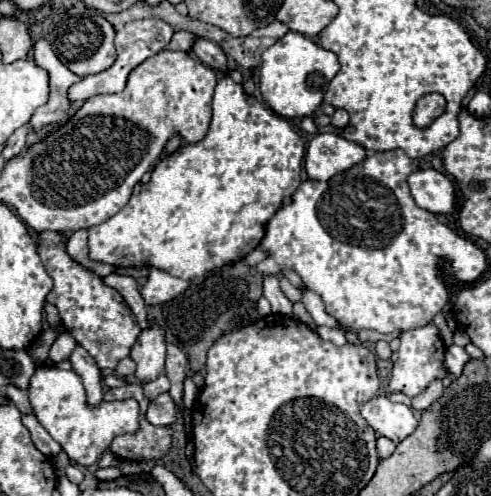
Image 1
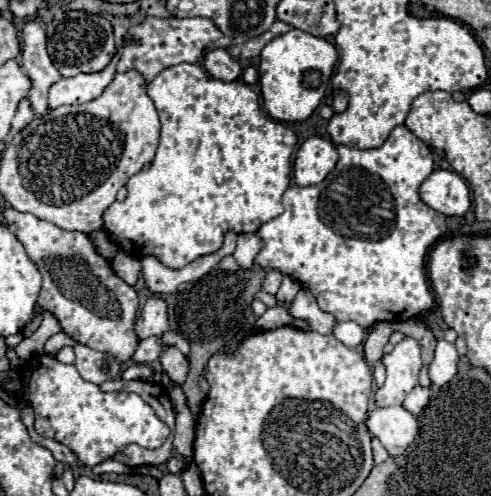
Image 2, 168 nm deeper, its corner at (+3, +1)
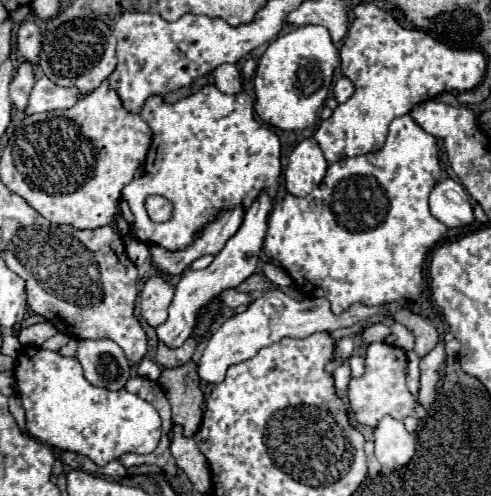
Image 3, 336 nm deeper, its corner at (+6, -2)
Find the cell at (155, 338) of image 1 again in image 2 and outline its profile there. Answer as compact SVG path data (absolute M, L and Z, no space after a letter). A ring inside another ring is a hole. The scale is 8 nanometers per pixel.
M149 296L141 310L141 318L135 324L135 332L143 340L149 336L161 336L165 330L169 330L167 302L159 296Z

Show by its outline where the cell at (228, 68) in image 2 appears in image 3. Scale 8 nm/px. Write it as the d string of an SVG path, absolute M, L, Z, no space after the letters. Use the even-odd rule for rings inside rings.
M224 63L224 65L218 65L214 71L212 71L212 77L214 77L214 83L216 87L222 91L222 93L236 93L236 91L242 91L242 75L238 71L236 65L230 65L230 63Z

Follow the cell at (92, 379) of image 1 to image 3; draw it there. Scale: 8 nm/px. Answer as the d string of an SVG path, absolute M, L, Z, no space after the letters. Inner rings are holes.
M110 339L102 341L78 341L76 359L84 369L88 383L118 391L130 379L130 365L124 357L124 351Z

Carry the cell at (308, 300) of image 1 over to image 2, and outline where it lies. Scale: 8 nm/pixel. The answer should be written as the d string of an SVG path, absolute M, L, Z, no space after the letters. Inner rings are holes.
M339 322L335 326L335 332L333 334L335 334L337 340L345 342L349 348L355 348L357 342L363 342L365 330L359 324L355 324L355 322Z

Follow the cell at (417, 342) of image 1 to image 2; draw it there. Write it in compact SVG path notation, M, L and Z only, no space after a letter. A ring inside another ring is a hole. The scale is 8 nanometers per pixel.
M413 338L399 342L393 352L383 354L381 362L385 364L387 378L381 388L375 392L377 406L401 406L405 396L417 384L417 374L421 368L421 346Z

